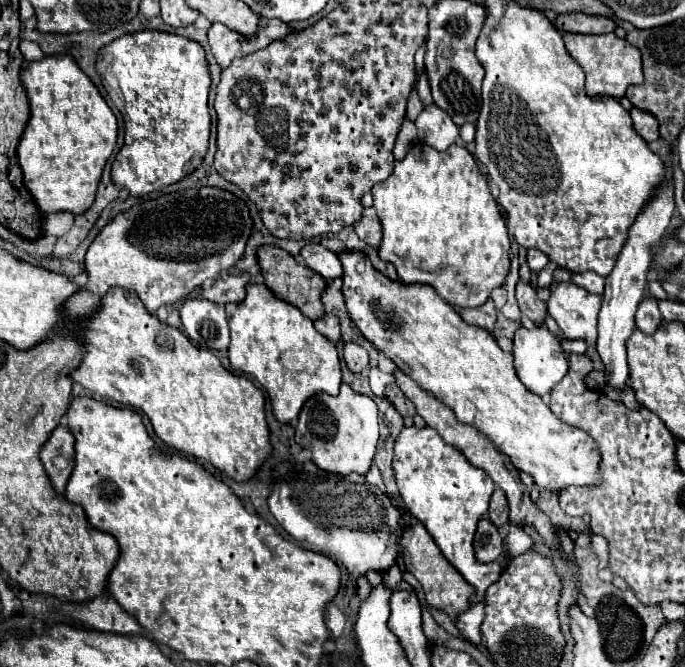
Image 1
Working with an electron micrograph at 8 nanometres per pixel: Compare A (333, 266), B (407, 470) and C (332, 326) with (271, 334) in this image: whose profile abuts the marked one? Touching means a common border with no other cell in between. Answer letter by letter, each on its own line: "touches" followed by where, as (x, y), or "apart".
A: apart
B: apart
C: touches (321, 333)

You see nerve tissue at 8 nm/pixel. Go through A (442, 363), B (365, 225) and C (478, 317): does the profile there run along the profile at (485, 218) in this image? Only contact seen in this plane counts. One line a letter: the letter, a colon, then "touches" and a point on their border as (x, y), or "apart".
A: touches (431, 286)
B: touches (381, 225)
C: touches (476, 306)

